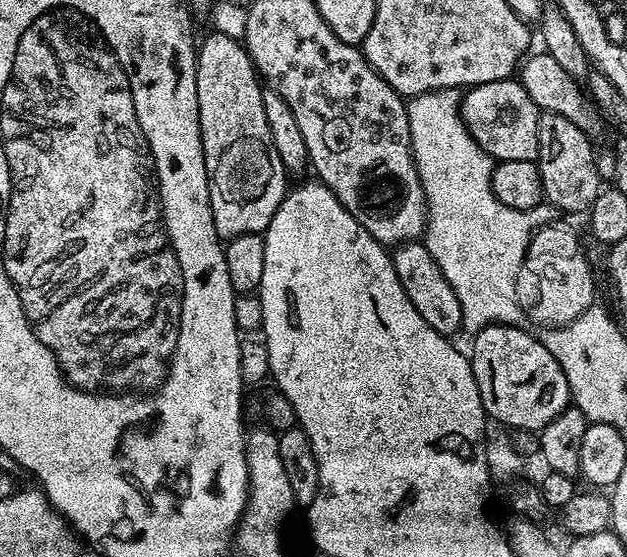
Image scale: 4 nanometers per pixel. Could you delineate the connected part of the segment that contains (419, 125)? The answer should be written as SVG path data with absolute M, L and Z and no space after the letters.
M457 88L432 90L430 93L409 98L406 110L414 162L426 196L424 244L428 255L436 259L436 267L444 271L444 279L448 279L452 291L456 291L456 299L460 299L462 329L473 335L489 325L518 325L524 317L519 276L523 271L530 238L538 229L555 220L554 206L543 203L535 209L520 211L504 207L504 203L496 199L492 191L492 171L496 162L481 149L476 139L472 139L462 122L460 93Z

